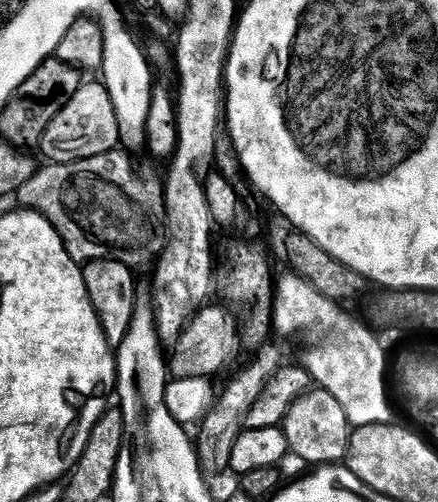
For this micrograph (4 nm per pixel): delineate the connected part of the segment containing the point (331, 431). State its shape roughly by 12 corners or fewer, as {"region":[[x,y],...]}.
{"region":[[320,388],[289,409],[292,457],[344,463],[354,432],[343,404]]}

